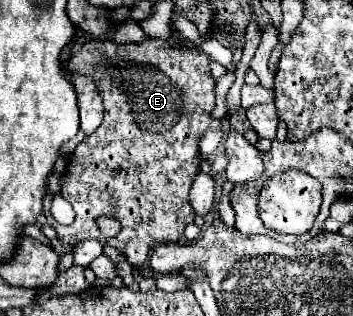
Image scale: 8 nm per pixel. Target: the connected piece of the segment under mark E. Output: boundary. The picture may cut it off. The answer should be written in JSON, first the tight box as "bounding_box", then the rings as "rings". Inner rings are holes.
{"bounding_box":[48,38,220,266],"rings":[[[98,38],[86,42],[86,48],[70,58],[68,70],[94,78],[96,88],[104,98],[104,120],[100,128],[92,136],[86,136],[84,142],[74,150],[68,174],[64,176],[64,188],[60,196],[72,204],[76,220],[70,226],[48,220],[48,224],[56,228],[62,242],[76,246],[94,238],[102,246],[108,244],[124,252],[132,266],[142,266],[156,244],[176,242],[184,234],[184,228],[194,222],[196,212],[190,206],[188,190],[200,172],[202,158],[198,144],[206,132],[220,128],[212,128],[210,114],[216,86],[210,78],[210,56],[200,52],[184,38],[182,44],[186,50],[176,50],[172,42],[156,38],[146,38],[140,44],[116,44],[110,38]],[[100,216],[112,216],[122,224],[118,236],[106,238],[100,234],[96,224]]]}

